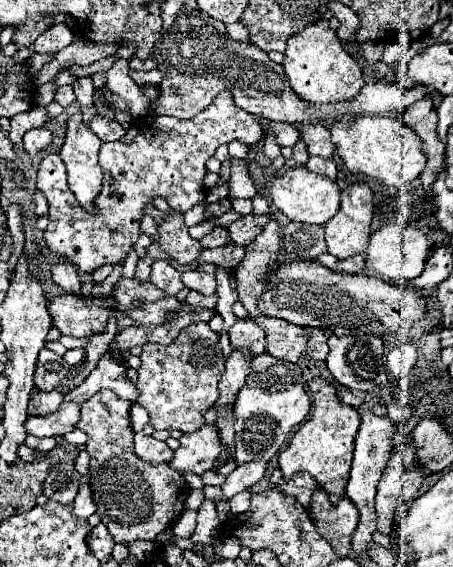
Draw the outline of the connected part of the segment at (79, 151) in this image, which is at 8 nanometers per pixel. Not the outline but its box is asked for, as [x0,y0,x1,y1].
[60,112,102,210]

